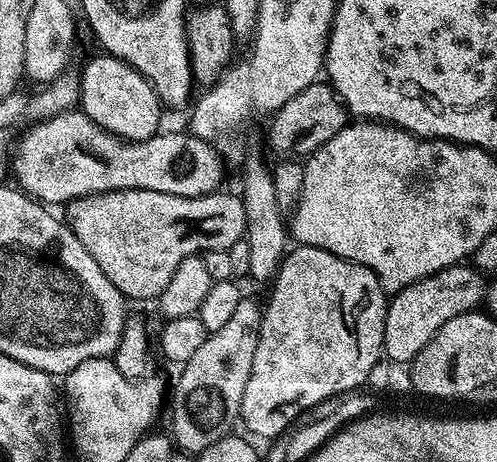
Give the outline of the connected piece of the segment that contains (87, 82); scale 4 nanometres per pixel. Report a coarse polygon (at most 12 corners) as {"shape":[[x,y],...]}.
{"shape":[[96,52],[80,75],[79,109],[141,142],[162,103],[130,64]]}

